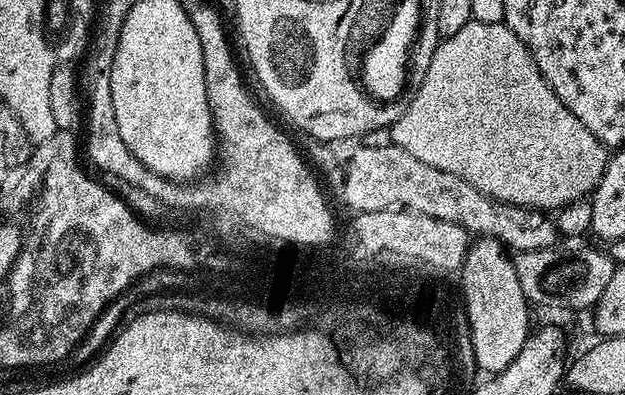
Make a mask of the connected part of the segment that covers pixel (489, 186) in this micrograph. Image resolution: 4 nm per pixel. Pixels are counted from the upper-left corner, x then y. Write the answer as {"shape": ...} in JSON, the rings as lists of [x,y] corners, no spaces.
{"shape":[[[472,20],[465,23],[465,27],[461,27],[461,31],[457,31],[457,35],[440,40],[439,46],[435,48],[433,59],[429,63],[429,71],[425,71],[425,79],[421,83],[421,87],[415,92],[415,97],[409,103],[406,111],[395,120],[394,125],[390,126],[390,133],[390,140],[409,155],[415,156],[422,163],[429,163],[429,167],[437,167],[441,171],[449,171],[453,175],[465,179],[477,191],[485,194],[491,200],[504,201],[507,205],[523,205],[526,209],[540,211],[558,211],[573,204],[574,201],[582,201],[594,193],[597,183],[605,171],[609,156],[608,150],[590,133],[585,127],[585,123],[581,123],[581,119],[577,119],[577,115],[573,115],[573,111],[569,111],[569,107],[565,107],[565,103],[561,103],[561,99],[557,99],[557,95],[553,95],[553,91],[549,87],[549,83],[545,83],[537,63],[529,55],[525,43],[521,43],[521,39],[517,39],[517,35],[513,35],[513,31],[508,25],[477,23]]]}

